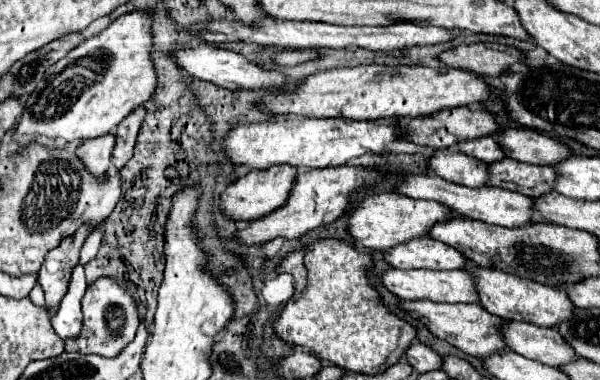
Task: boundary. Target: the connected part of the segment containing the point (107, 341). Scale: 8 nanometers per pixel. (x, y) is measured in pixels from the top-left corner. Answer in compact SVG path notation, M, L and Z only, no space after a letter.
M100 278L96 284L92 284L86 290L82 298L82 312L84 312L84 326L80 338L66 342L66 350L74 350L80 354L116 356L128 342L134 340L134 334L140 324L134 300L124 288L120 288L110 278Z

